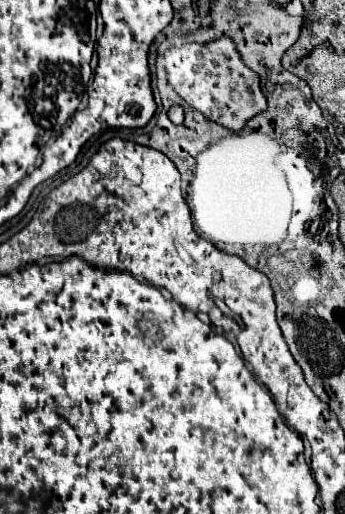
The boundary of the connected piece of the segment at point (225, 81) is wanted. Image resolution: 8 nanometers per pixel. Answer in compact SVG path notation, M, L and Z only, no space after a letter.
M230 37L204 45L186 43L172 47L166 53L166 71L170 85L186 103L190 103L206 119L216 121L232 131L240 131L248 119L266 109L266 97L260 89L258 75L238 57Z

